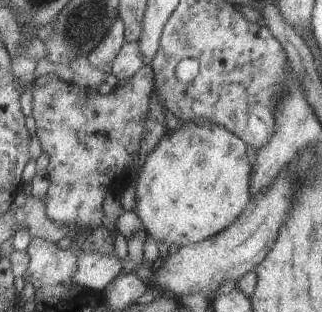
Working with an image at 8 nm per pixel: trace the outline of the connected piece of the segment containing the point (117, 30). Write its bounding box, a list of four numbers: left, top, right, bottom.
[87,17,124,70]

